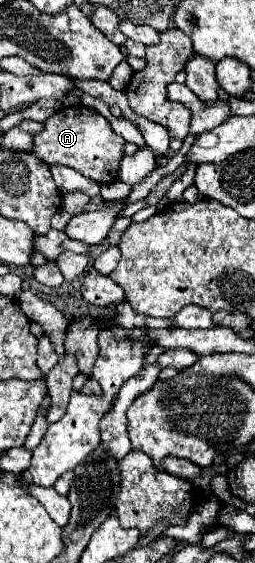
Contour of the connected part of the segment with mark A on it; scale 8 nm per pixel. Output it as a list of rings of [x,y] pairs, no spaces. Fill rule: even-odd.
[[[77,106],[73,110],[63,108],[51,118],[47,118],[43,132],[35,134],[33,138],[31,152],[43,162],[47,162],[49,166],[63,164],[99,184],[109,184],[115,180],[119,172],[121,158],[125,152],[123,148],[125,148],[125,140],[113,132],[111,122],[105,116],[101,116],[93,108]]]

